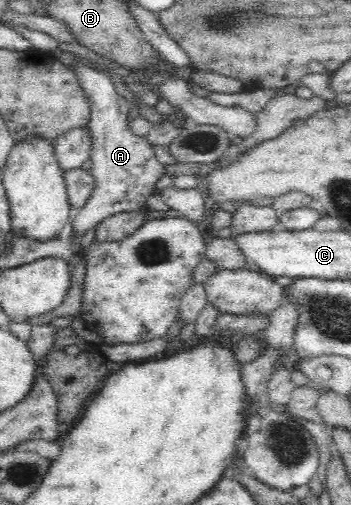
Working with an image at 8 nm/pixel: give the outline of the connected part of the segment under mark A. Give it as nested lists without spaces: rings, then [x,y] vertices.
[[[82,62],[71,67],[89,100],[90,122],[92,134],[92,151],[90,170],[94,177],[95,188],[80,213],[72,218],[67,229],[78,239],[87,230],[95,228],[109,216],[119,212],[145,210],[148,198],[157,193],[158,179],[165,174],[165,165],[156,157],[152,146],[145,138],[136,138],[128,131],[128,110],[132,106],[130,97],[118,87],[109,75],[95,65]]]

